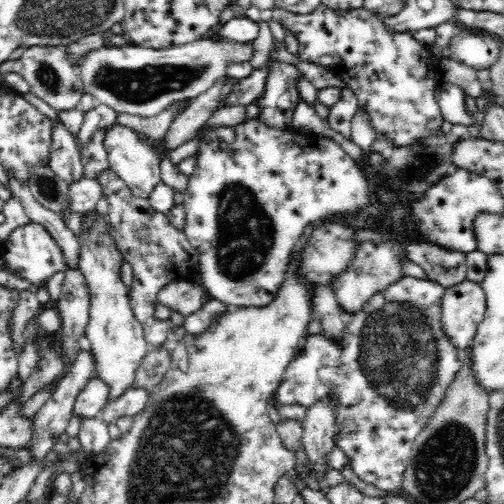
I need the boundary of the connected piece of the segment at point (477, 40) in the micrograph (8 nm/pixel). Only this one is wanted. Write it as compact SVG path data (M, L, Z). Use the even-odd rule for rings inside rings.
M463 28L448 44L451 56L476 70L490 68L499 54L499 43L481 32Z

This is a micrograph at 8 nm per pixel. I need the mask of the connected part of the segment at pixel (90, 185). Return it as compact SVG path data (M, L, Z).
M84 176L68 185L68 209L88 214L95 210L96 203L103 194L105 194L105 189L102 189L97 179Z

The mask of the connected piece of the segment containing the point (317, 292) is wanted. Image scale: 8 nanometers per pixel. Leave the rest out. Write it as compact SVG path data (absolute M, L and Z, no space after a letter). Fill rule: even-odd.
M319 285L312 289L313 319L321 321L320 333L339 343L346 324L346 315L342 314L331 287Z

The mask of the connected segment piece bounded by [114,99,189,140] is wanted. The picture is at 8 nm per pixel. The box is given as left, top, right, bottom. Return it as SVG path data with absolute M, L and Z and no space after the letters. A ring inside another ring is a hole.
M189 99L173 102L160 114L150 117L134 116L134 114L120 112L114 124L124 125L151 139L160 140L164 138L170 124L188 106L188 103Z

